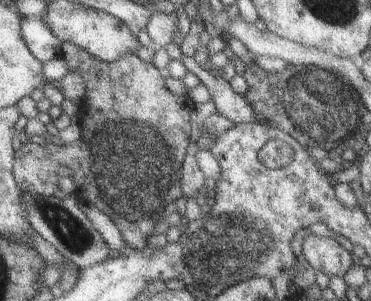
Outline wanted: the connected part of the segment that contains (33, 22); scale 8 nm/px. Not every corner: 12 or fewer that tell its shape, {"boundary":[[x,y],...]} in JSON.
{"boundary":[[23,16],[21,35],[40,63],[61,58],[63,42],[42,18]]}

